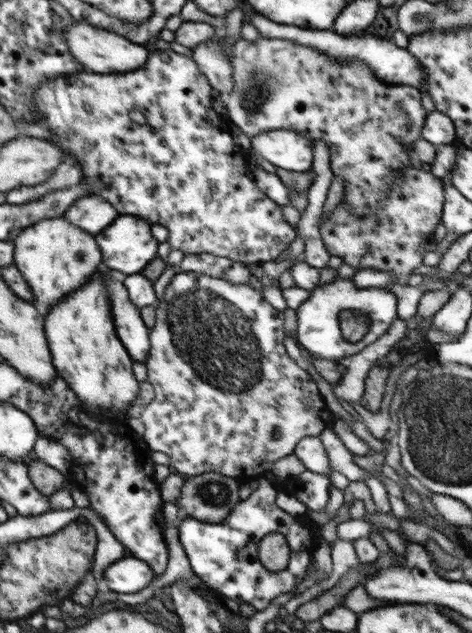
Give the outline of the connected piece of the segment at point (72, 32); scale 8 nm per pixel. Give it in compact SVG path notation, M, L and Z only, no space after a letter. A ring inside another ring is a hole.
M75 20L70 27L63 29L63 39L69 45L71 54L83 65L84 70L97 74L133 72L133 70L142 69L151 53L143 44L131 42L130 39L115 31Z

